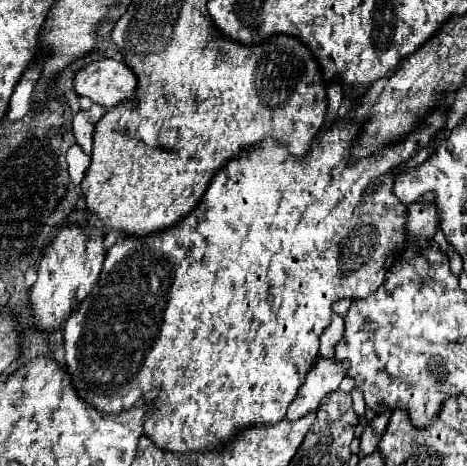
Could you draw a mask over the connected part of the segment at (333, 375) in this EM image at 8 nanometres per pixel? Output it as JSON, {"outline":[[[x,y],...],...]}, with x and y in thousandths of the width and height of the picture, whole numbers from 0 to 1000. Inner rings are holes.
{"outline":[[[681,764],[677,777],[668,781],[651,824],[642,828],[642,841],[634,845],[634,858],[625,858],[625,867],[617,871],[612,897],[621,906],[630,906],[630,901],[647,897],[651,888],[660,888],[664,880],[681,876],[707,841],[724,837],[737,807],[741,807],[737,781],[728,781],[715,768],[707,773],[707,768]]]}

